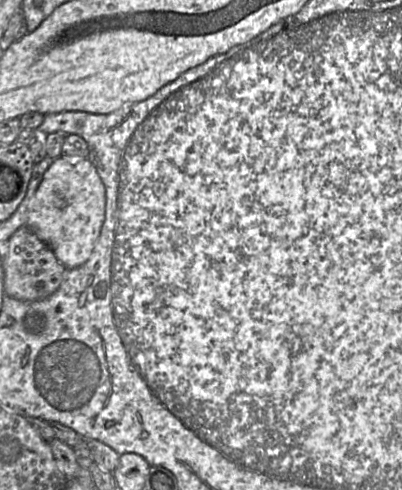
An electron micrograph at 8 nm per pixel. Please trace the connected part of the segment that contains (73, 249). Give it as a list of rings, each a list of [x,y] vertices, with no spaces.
[[[60,156],[43,175],[26,226],[53,250],[65,269],[74,269],[91,256],[104,222],[105,203],[105,187],[93,163],[88,158]]]

